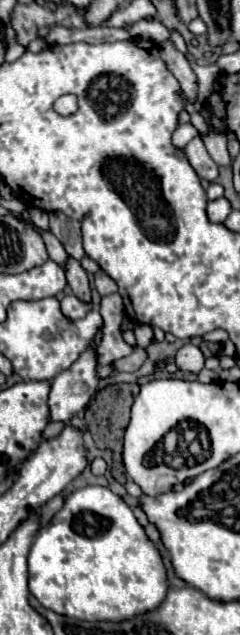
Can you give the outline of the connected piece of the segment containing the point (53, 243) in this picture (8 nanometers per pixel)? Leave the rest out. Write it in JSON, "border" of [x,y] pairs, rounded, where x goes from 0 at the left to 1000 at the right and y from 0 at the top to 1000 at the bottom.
{"border":[[[167,365],[167,372],[183,375],[192,394],[208,409],[225,409],[258,425],[275,425],[275,413],[283,413],[283,397],[267,394],[267,387],[250,384],[250,378],[217,369],[217,365]]]}

